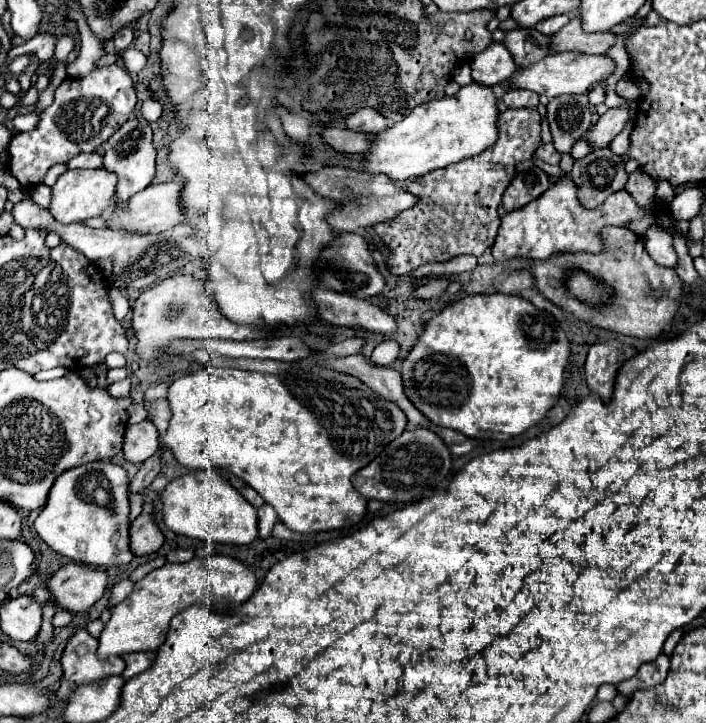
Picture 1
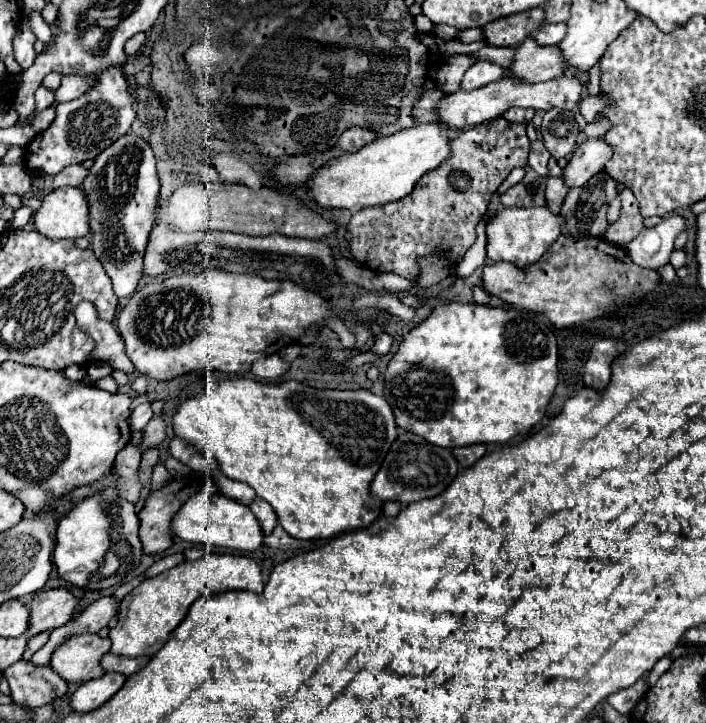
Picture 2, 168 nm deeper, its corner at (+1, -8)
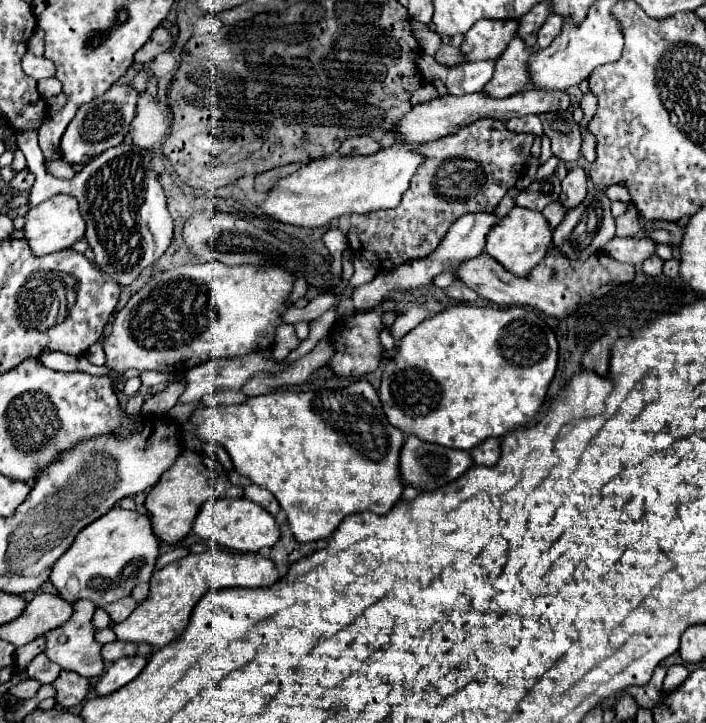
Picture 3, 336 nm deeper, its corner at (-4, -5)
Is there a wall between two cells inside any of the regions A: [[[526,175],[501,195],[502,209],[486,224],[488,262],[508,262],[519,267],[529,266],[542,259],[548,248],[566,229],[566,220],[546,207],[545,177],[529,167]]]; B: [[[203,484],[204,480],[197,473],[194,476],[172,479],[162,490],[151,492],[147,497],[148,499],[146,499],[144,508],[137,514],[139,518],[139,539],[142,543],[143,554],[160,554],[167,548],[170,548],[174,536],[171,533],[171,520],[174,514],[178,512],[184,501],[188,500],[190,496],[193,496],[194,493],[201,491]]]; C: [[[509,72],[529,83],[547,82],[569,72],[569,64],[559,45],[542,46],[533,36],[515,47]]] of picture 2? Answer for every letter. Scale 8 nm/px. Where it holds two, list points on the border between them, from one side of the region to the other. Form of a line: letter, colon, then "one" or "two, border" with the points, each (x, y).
A: two, border (544, 205), (529, 207), (502, 206)
B: one
C: one

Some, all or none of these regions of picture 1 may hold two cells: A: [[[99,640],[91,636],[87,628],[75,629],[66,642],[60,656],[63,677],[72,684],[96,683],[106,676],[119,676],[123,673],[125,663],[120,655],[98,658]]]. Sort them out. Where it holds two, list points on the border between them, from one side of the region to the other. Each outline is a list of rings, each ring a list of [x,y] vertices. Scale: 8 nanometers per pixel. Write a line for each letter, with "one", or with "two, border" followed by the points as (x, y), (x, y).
A: one

